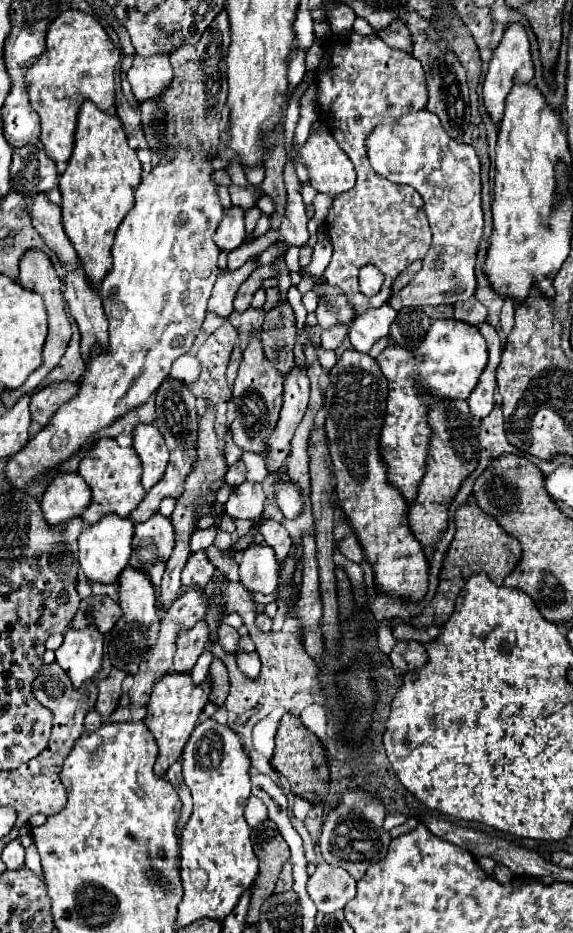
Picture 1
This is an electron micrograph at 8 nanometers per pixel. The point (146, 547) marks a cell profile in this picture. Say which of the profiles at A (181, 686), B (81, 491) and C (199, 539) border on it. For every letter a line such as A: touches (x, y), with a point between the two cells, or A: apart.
A: apart
B: apart
C: apart

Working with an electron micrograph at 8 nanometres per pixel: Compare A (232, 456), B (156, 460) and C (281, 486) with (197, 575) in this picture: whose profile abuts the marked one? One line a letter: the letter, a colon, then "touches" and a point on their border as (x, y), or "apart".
A: apart
B: apart
C: apart

